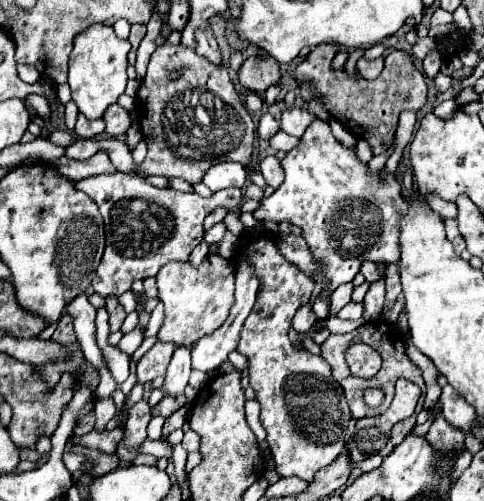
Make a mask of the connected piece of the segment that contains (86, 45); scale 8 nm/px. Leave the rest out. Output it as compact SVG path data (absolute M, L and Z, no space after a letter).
M94 24L74 38L74 50L70 54L68 66L68 84L72 90L72 100L88 120L102 118L104 110L124 94L128 80L128 52L130 42L116 38L112 26Z

